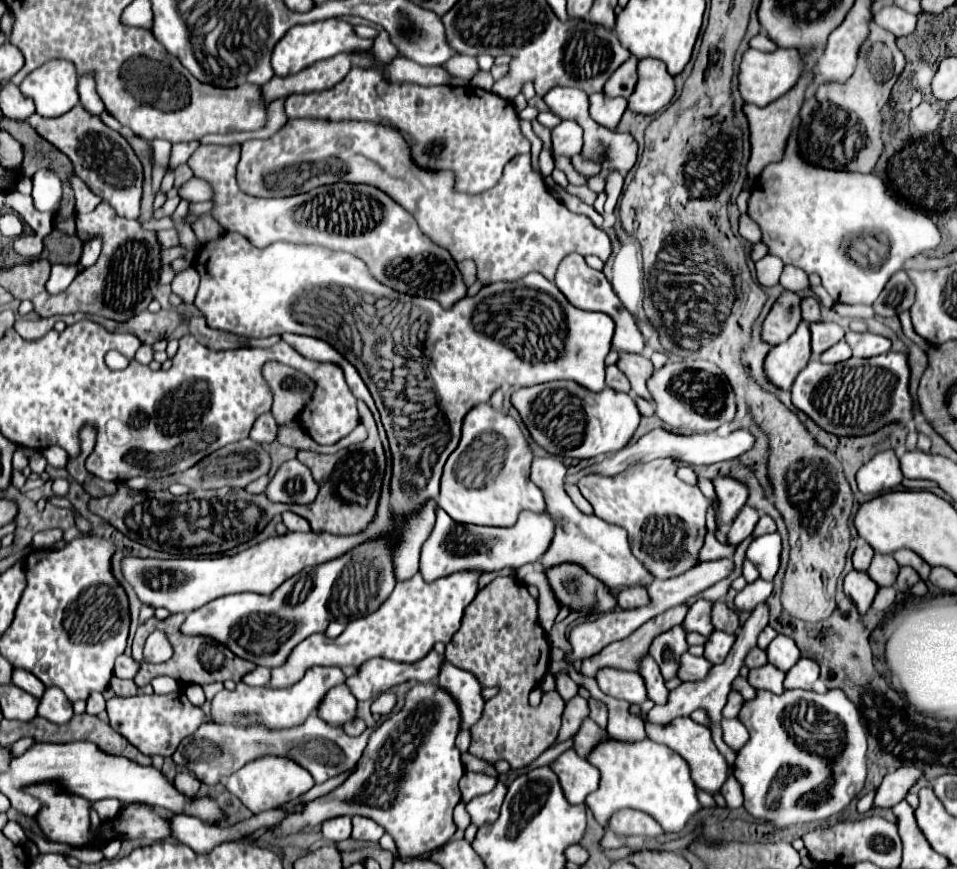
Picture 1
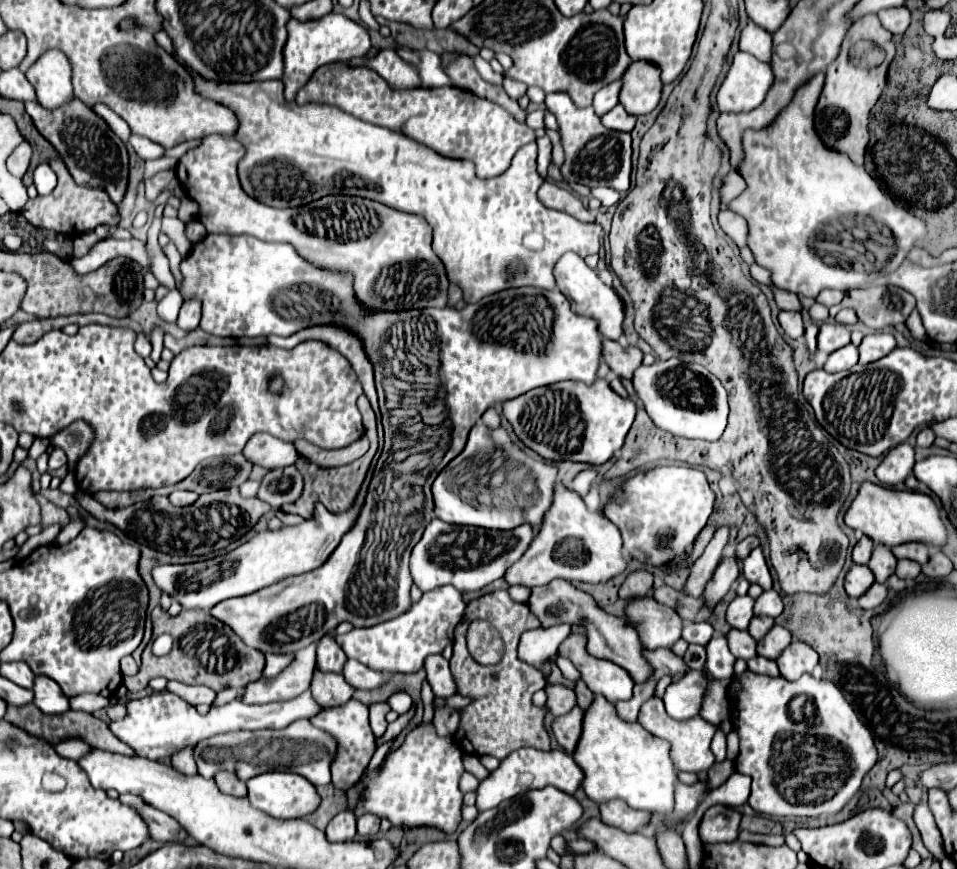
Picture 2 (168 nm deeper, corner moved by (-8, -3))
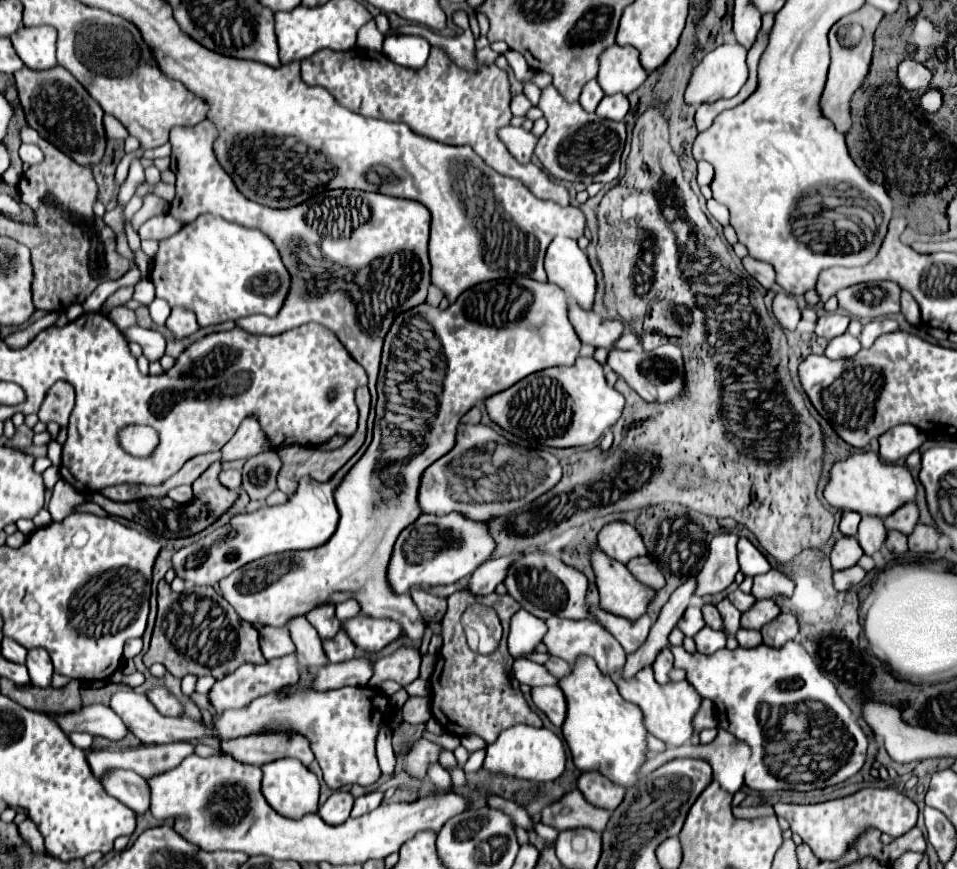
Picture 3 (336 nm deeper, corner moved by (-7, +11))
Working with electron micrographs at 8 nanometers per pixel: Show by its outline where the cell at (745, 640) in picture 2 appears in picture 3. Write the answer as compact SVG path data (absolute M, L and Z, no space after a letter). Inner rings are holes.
M703 604L701 606L701 612L703 612L703 620L705 620L707 626L711 626L713 630L723 630L721 614L717 612L717 608L713 604Z

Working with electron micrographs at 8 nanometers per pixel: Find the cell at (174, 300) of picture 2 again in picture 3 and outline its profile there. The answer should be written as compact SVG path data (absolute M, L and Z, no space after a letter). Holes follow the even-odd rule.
M155 298L155 300L149 304L149 312L151 312L151 318L153 318L153 322L155 322L157 326L163 326L163 324L165 324L165 320L169 318L169 312L171 312L171 308L167 306L167 302L165 302L165 300L159 300L159 298Z

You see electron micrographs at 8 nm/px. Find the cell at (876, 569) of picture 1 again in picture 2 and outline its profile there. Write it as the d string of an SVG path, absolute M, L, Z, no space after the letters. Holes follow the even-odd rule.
M876 546L876 548L874 548L874 554L872 554L870 562L868 562L868 568L874 572L876 582L886 584L886 580L894 574L896 564L898 564L898 560L894 558L894 554L892 554L890 548L886 548L886 546Z

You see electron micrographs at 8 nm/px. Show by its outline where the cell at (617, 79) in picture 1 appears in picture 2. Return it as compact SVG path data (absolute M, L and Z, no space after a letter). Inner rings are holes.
M616 80L610 86L604 86L596 96L594 96L594 110L598 116L606 114L618 104L618 90L622 90L622 82Z

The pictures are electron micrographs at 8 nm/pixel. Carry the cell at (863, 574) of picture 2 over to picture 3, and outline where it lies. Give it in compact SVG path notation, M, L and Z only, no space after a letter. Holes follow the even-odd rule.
M841 536L835 542L835 546L829 554L833 570L845 570L849 566L855 566L861 556L863 556L863 550L861 550L859 542L853 536Z

